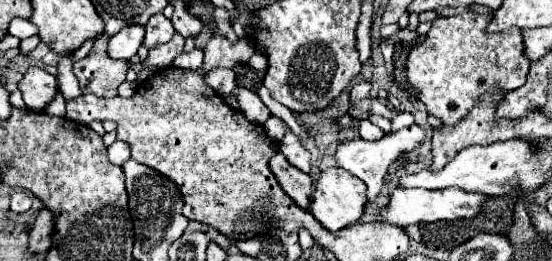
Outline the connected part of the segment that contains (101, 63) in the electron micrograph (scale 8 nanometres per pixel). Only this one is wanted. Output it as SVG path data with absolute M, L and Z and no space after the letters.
M109 35L95 39L93 49L87 57L73 63L73 73L79 79L83 93L93 93L101 99L117 97L117 87L125 81L129 71L129 61L111 59L107 55Z

